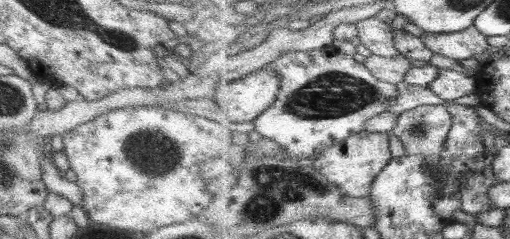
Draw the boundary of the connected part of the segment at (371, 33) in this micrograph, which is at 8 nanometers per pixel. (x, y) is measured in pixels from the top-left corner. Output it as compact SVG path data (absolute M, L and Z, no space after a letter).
M367 18L356 23L360 42L372 53L384 57L401 55L394 43L393 28L381 19Z

